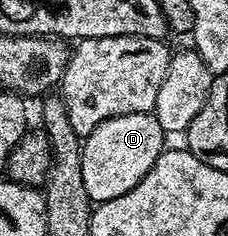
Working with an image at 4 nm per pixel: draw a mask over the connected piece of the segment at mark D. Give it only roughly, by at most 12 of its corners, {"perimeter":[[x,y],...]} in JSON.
{"perimeter":[[154,113],[117,115],[85,137],[84,188],[132,190],[166,150]]}

